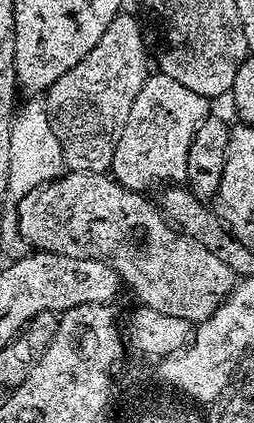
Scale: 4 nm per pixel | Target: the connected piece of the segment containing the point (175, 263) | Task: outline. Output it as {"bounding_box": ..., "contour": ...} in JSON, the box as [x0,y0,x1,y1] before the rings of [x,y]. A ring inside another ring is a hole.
{"bounding_box":[17,171,237,323],"contour":[[[74,171],[64,172],[63,176],[56,177],[55,180],[47,182],[46,185],[39,186],[33,192],[27,193],[17,202],[19,211],[19,236],[25,242],[31,244],[30,248],[35,251],[44,253],[56,253],[57,255],[65,255],[66,257],[76,257],[77,259],[93,259],[94,261],[106,261],[112,269],[119,272],[122,284],[127,285],[140,297],[142,304],[146,308],[153,311],[161,311],[165,315],[177,315],[177,319],[185,319],[192,323],[207,321],[213,315],[213,311],[217,311],[217,307],[226,297],[235,289],[237,278],[233,271],[229,271],[229,267],[225,267],[225,263],[221,263],[221,259],[217,259],[217,255],[213,255],[213,251],[205,251],[205,247],[201,247],[201,243],[191,240],[184,233],[174,228],[170,221],[159,212],[154,204],[147,202],[148,198],[139,193],[126,189],[124,185],[112,179],[107,173],[76,173]]]}

